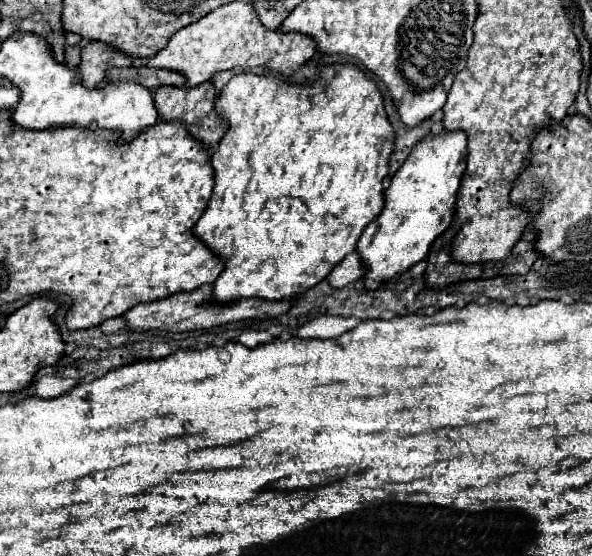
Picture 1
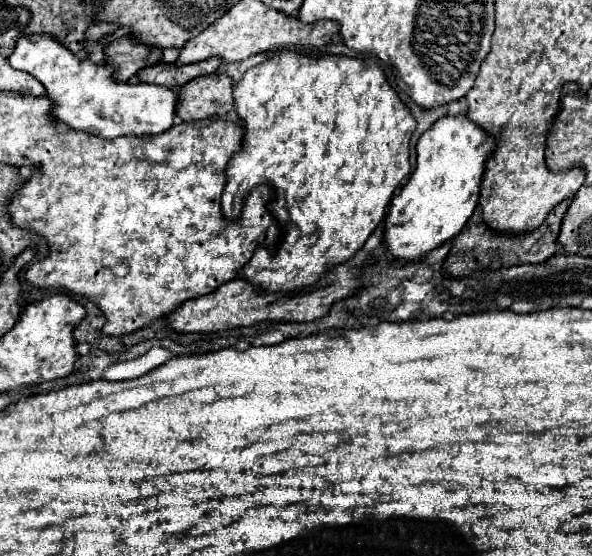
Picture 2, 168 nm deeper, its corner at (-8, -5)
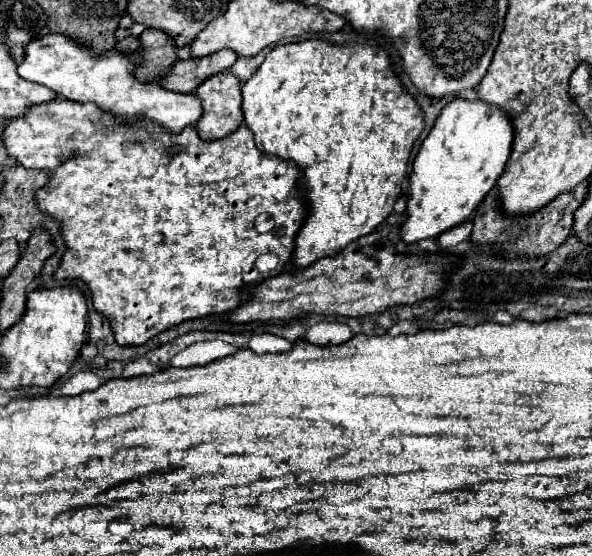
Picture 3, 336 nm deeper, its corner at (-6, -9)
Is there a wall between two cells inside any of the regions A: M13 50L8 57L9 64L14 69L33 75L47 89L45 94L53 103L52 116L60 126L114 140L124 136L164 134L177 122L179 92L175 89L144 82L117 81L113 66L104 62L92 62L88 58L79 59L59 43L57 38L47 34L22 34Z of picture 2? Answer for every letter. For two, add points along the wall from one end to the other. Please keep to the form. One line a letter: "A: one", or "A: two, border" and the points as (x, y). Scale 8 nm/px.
A: one

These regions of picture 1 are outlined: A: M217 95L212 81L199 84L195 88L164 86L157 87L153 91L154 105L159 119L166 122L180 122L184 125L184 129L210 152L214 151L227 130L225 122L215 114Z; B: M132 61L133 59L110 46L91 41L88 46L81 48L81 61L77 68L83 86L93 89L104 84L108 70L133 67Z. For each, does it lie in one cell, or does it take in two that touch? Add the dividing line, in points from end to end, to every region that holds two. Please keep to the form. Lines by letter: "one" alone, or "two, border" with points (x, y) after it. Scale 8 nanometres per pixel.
A: one
B: one

